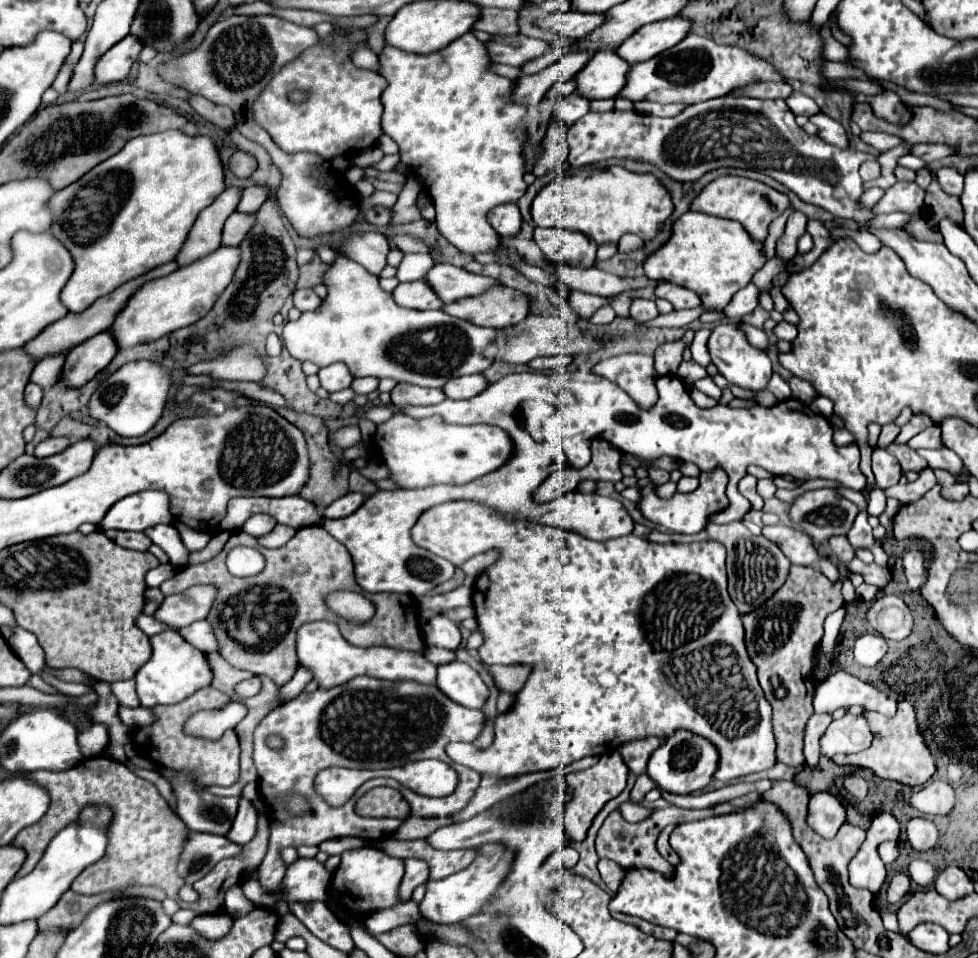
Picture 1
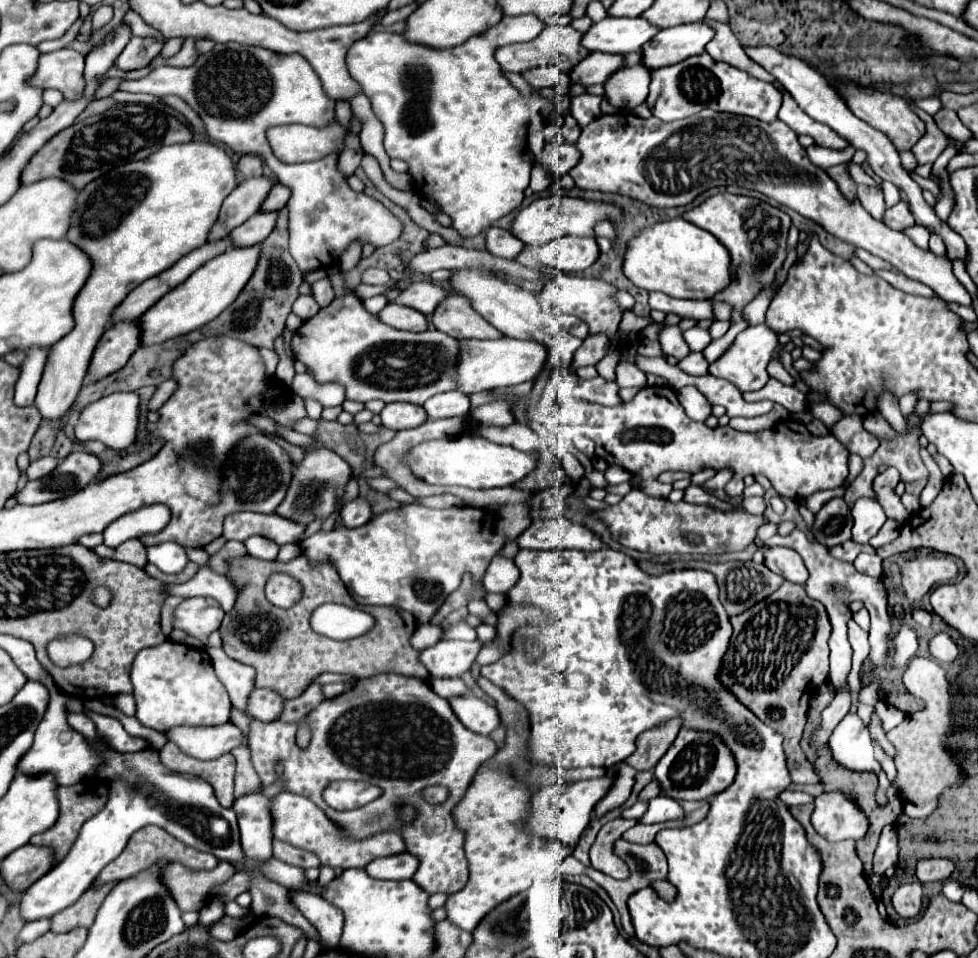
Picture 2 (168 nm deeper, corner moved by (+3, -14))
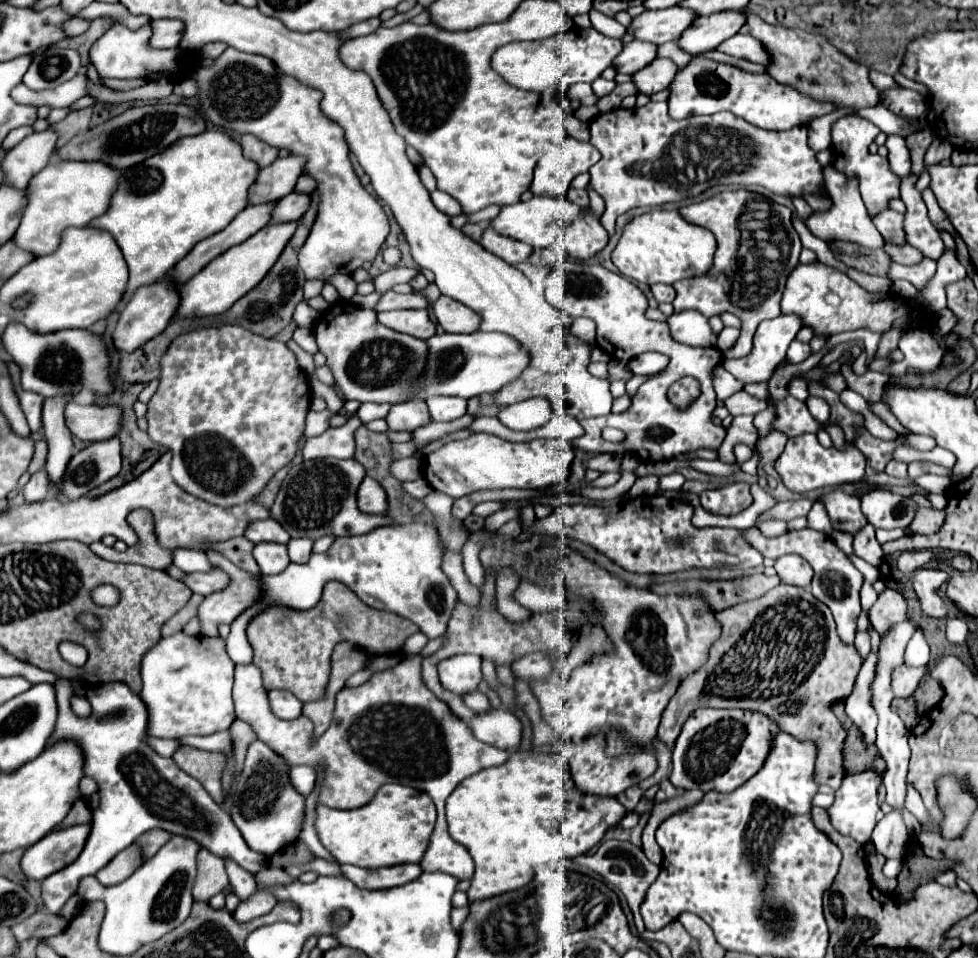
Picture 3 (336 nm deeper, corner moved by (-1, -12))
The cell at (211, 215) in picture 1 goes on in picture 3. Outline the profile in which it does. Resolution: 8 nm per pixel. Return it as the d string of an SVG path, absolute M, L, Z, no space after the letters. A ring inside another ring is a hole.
M286 155L272 165L260 169L256 183L250 187L250 203L266 203L282 199L294 191L298 177L304 173L306 159L300 155Z

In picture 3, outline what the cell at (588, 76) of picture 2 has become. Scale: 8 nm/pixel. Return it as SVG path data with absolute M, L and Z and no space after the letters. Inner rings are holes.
M632 41L632 45L626 45L620 57L616 57L614 67L618 69L618 73L634 75L636 71L650 65L656 53L658 53L658 45L648 43L648 41Z

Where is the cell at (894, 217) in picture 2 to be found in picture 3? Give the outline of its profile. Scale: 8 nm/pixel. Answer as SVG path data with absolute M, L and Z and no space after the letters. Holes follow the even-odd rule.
M908 175L902 179L900 185L900 197L906 203L906 215L904 215L904 231L908 237L908 243L922 251L924 257L938 261L944 253L944 243L940 235L928 219L928 210L920 191L916 189L916 175Z

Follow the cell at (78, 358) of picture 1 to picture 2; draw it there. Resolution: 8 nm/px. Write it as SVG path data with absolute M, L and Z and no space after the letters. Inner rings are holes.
M138 321L116 323L110 329L106 329L94 349L86 381L100 381L110 373L122 369L130 355L140 347L138 333Z

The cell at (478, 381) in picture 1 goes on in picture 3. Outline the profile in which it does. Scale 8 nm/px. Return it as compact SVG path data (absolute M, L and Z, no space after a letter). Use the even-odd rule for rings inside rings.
M430 397L426 403L432 421L454 421L466 415L466 401L460 397Z

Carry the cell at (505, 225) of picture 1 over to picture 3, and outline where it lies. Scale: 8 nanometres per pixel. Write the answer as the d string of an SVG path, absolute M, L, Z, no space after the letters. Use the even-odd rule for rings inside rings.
M486 229L482 239L480 239L480 245L494 253L496 257L504 259L506 263L510 265L516 265L520 261L526 261L530 255L532 255L532 247L526 245L526 243L520 243L520 241L514 241L514 239L506 239L506 237L500 237L498 233L494 233L492 229Z

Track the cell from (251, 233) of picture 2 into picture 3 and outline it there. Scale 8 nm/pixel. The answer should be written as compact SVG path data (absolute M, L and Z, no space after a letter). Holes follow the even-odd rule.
M288 193L286 197L282 197L274 209L274 223L284 223L284 221L298 221L306 209L310 207L310 195L306 193Z

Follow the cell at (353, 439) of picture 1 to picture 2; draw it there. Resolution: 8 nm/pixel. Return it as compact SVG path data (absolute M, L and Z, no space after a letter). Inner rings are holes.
M324 447L310 451L304 457L304 461L300 463L300 467L296 467L294 479L292 479L290 489L286 493L286 499L276 509L276 513L282 517L288 517L292 521L304 523L304 525L308 525L316 517L328 517L334 511L336 503L342 499L344 487L346 487L350 477L352 477L350 465L340 455L336 455L334 451L324 449Z

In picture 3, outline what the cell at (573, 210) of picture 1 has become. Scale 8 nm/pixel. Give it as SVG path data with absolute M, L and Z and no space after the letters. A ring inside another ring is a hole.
M532 197L526 203L518 201L514 205L504 205L500 215L490 221L490 227L504 237L528 243L534 249L544 249L556 241L556 237L562 233L562 227L570 225L570 221L576 219L578 213L580 207L568 201L566 197Z

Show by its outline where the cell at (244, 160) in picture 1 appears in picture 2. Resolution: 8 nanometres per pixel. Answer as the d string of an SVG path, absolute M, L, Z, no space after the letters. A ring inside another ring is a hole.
M244 155L238 161L238 171L244 175L244 179L260 177L262 175L262 161L254 155Z

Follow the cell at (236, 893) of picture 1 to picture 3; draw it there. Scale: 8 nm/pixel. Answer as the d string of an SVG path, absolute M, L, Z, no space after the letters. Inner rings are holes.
M226 861L226 873L230 877L230 885L234 889L234 893L244 899L244 897L250 897L254 893L254 875L248 873L246 869L242 869L238 863L234 861Z

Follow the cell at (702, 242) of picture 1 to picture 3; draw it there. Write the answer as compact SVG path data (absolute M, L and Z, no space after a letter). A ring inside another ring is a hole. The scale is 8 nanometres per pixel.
M654 209L634 217L612 251L612 263L618 271L632 281L646 285L654 283L676 283L680 279L698 277L712 267L712 255L716 251L716 239L706 229L694 227L680 217L678 211Z

